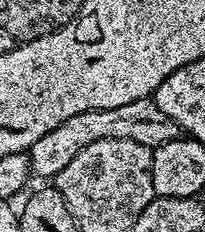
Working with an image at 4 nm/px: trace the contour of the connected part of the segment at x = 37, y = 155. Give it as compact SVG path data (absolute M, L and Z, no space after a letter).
M153 98L127 102L124 106L112 106L108 110L88 110L84 114L72 114L68 122L60 122L56 130L48 130L48 134L44 134L40 142L30 147L30 170L35 177L53 178L60 170L64 170L64 166L71 162L80 150L92 142L99 142L100 139L131 139L133 142L140 142L143 146L156 149L164 142L179 139L179 136L180 129L176 121L168 118L164 110L160 110Z

